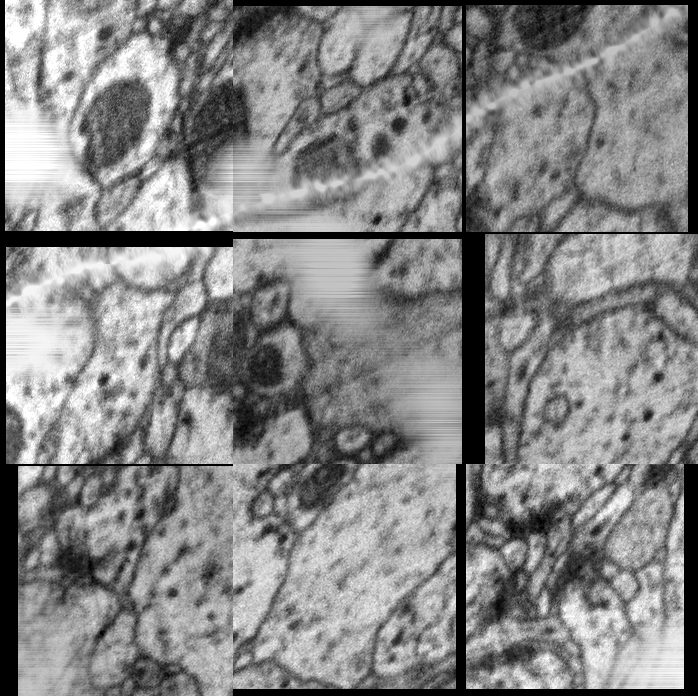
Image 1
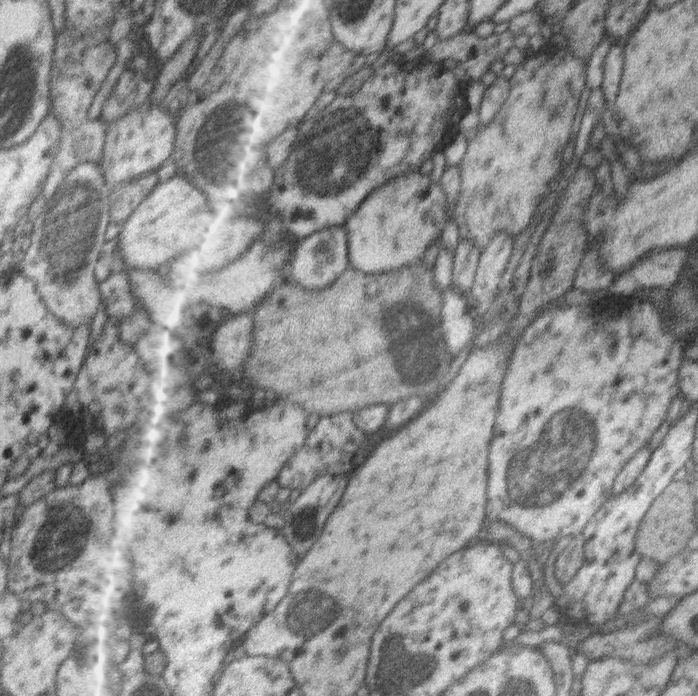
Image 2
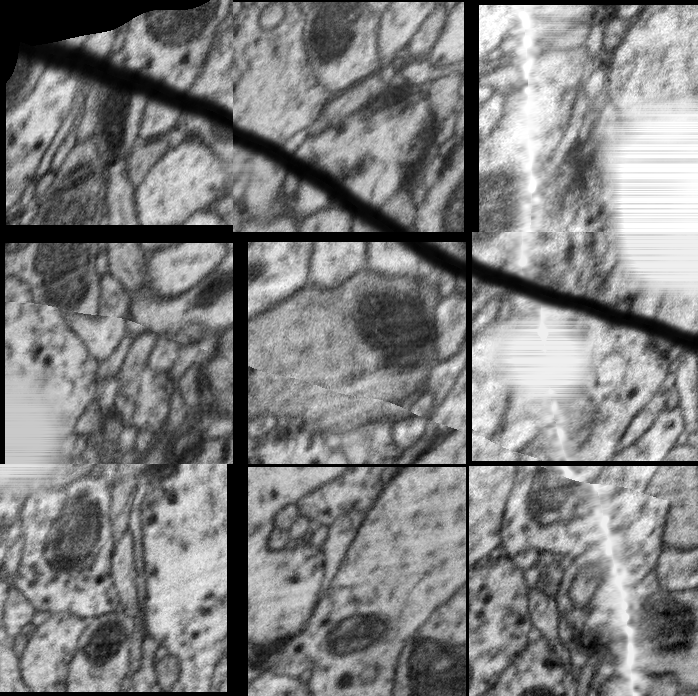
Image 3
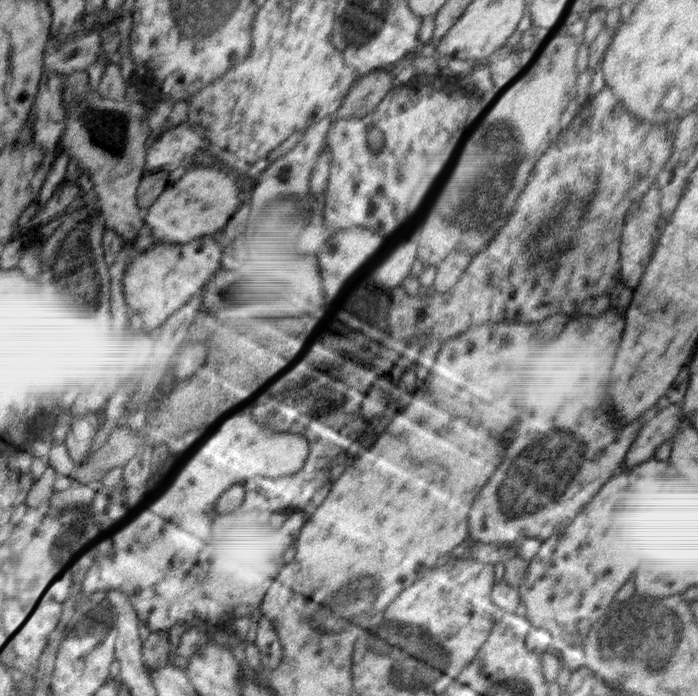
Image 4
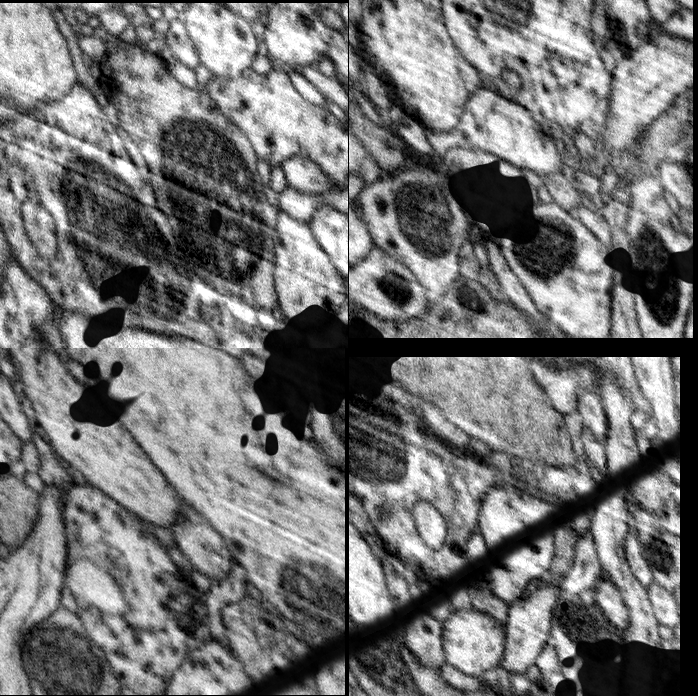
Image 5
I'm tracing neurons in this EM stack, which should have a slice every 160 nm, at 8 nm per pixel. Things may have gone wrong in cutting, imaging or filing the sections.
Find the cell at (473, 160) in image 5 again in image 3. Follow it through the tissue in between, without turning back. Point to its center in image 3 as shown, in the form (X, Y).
(189, 176)

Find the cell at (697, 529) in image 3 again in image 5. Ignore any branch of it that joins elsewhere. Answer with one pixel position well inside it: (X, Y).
(12, 507)

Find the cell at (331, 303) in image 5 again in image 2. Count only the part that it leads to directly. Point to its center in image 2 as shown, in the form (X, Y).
(398, 223)

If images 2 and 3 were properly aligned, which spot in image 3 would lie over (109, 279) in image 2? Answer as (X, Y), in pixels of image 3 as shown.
(108, 277)

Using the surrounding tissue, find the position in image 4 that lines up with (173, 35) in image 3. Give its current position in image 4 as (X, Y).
(198, 18)

